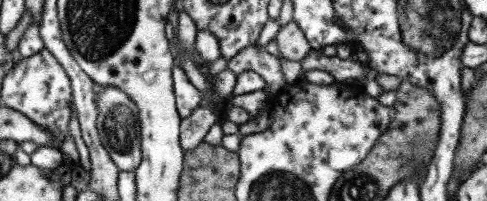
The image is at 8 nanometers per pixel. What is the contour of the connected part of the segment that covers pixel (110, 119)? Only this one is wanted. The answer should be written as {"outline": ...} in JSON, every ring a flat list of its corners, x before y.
{"outline":[[106,85,96,96,98,107,97,130,102,145,108,150,111,160,119,171,136,171,142,161,138,107,121,89]]}

